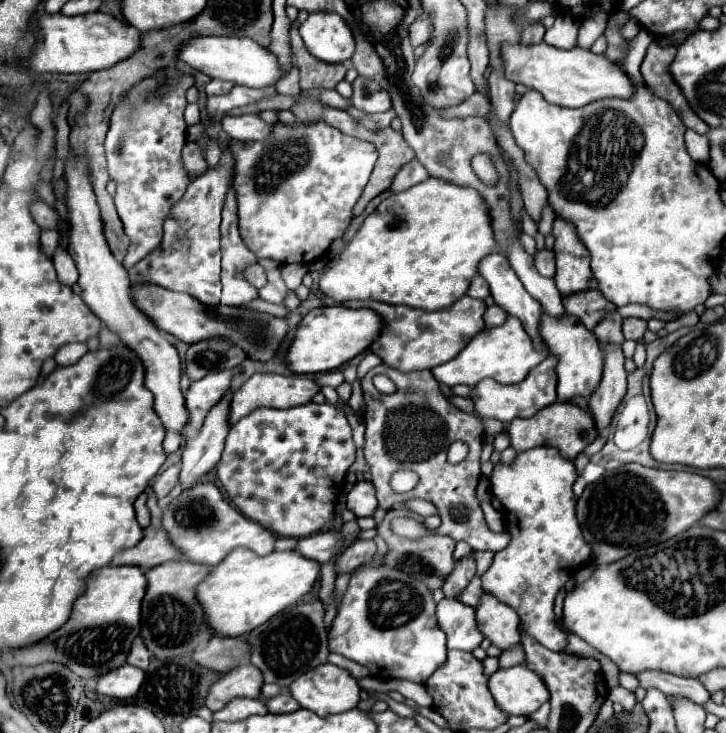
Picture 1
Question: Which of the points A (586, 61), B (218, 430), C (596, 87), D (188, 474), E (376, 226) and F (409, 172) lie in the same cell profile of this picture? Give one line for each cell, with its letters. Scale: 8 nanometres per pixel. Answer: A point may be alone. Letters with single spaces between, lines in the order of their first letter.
A C
B D
E
F

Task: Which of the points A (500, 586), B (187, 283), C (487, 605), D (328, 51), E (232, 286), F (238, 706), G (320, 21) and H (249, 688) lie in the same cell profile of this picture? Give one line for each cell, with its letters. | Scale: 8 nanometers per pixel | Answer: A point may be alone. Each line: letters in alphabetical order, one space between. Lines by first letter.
A
B
C
D G
E
F
H

